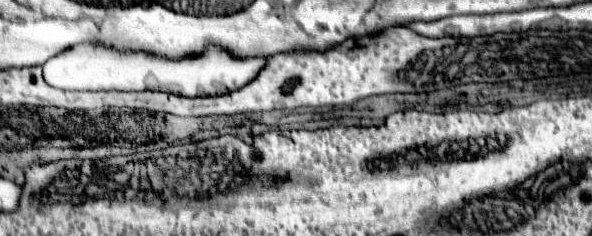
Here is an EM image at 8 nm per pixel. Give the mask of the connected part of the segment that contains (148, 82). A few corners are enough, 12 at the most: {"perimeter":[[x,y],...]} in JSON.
{"perimeter":[[79,43],[45,63],[65,91],[221,95],[267,57],[215,43],[169,59]]}

